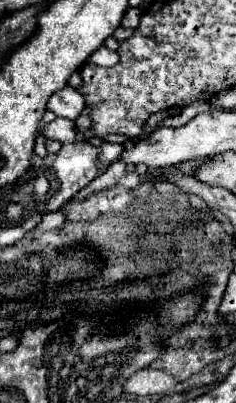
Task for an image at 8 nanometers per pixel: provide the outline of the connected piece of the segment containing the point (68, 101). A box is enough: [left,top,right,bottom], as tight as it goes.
[48,86,84,120]

